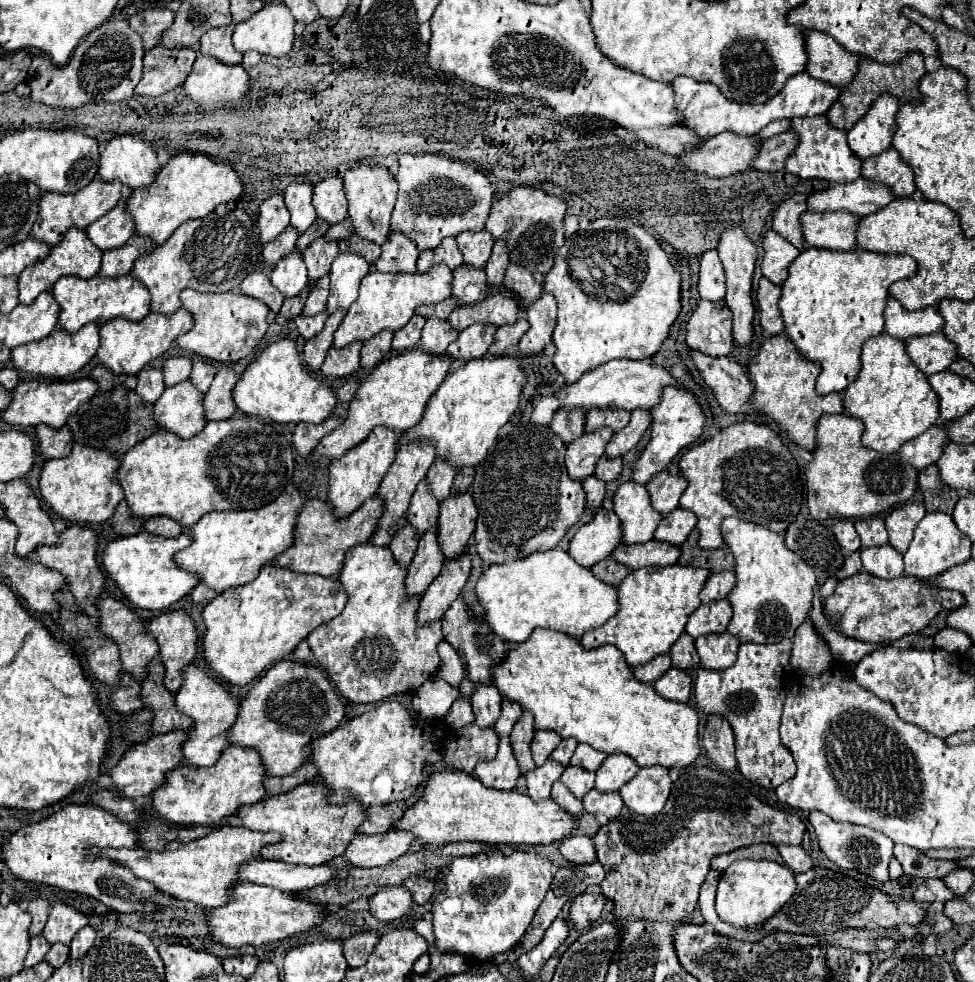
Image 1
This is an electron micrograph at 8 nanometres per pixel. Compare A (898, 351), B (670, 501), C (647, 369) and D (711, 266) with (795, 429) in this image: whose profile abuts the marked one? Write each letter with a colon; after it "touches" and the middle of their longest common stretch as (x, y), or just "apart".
A: touches (842, 403)
B: apart
C: apart
D: apart

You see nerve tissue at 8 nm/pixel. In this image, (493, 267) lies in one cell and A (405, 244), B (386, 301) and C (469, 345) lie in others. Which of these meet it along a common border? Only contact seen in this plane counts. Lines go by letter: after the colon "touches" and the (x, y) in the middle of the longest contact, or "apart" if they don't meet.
A: apart
B: apart
C: apart

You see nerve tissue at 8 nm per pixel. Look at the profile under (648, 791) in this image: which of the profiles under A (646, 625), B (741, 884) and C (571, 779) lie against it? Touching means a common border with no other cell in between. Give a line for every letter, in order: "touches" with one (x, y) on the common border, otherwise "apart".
A: apart
B: apart
C: apart

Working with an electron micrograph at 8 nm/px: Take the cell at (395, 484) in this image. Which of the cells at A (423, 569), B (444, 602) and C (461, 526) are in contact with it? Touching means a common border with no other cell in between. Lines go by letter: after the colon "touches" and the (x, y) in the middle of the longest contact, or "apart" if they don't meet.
A: apart
B: apart
C: apart

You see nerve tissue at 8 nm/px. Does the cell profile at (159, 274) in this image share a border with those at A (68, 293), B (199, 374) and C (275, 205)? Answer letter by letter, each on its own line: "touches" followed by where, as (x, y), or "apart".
A: touches (144, 287)
B: apart
C: touches (258, 232)

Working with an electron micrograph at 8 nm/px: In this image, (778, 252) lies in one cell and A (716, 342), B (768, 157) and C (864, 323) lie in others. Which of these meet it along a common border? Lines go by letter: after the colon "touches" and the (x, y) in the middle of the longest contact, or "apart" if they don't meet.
A: apart
B: apart
C: touches (789, 265)

